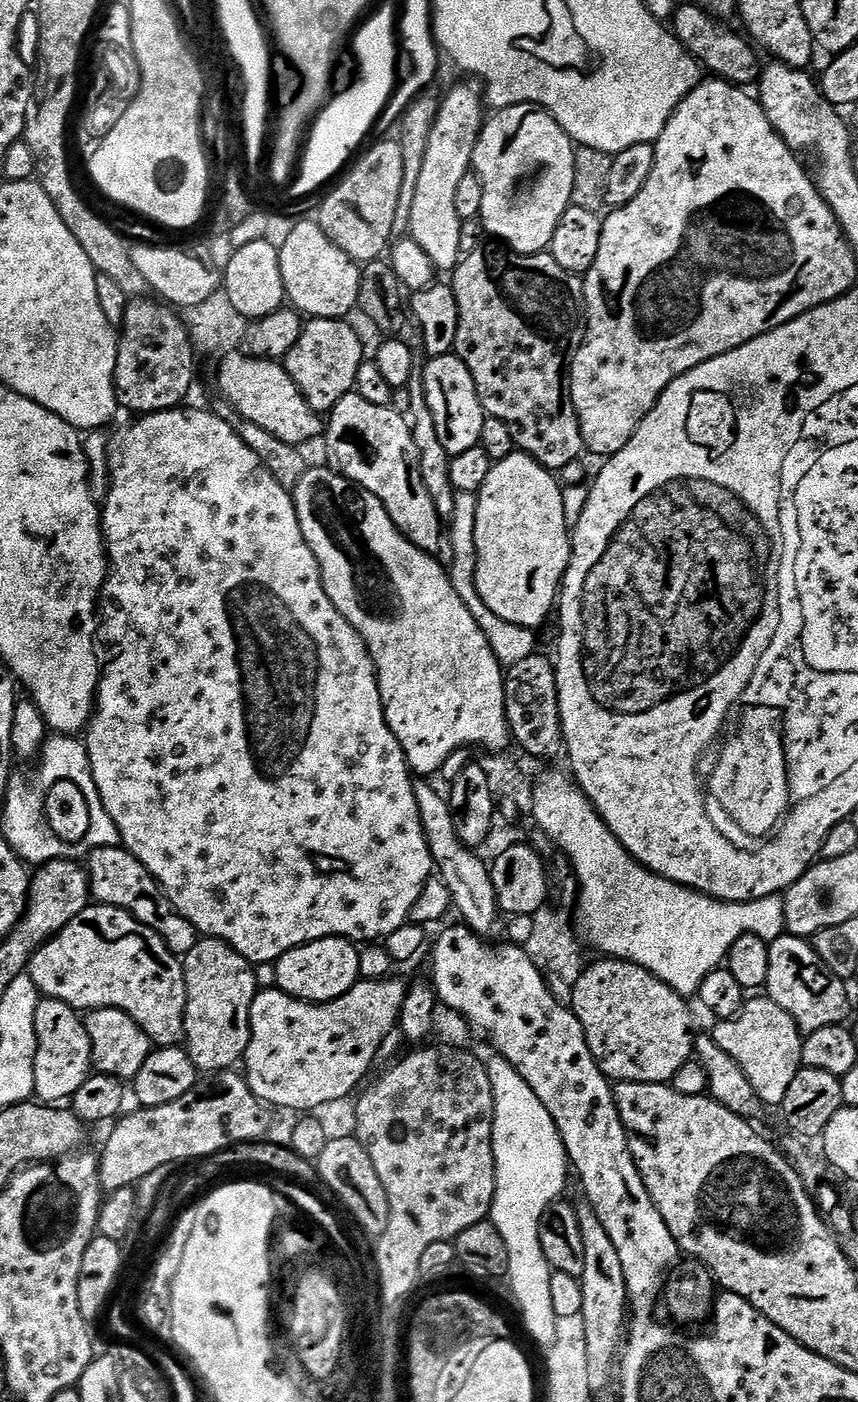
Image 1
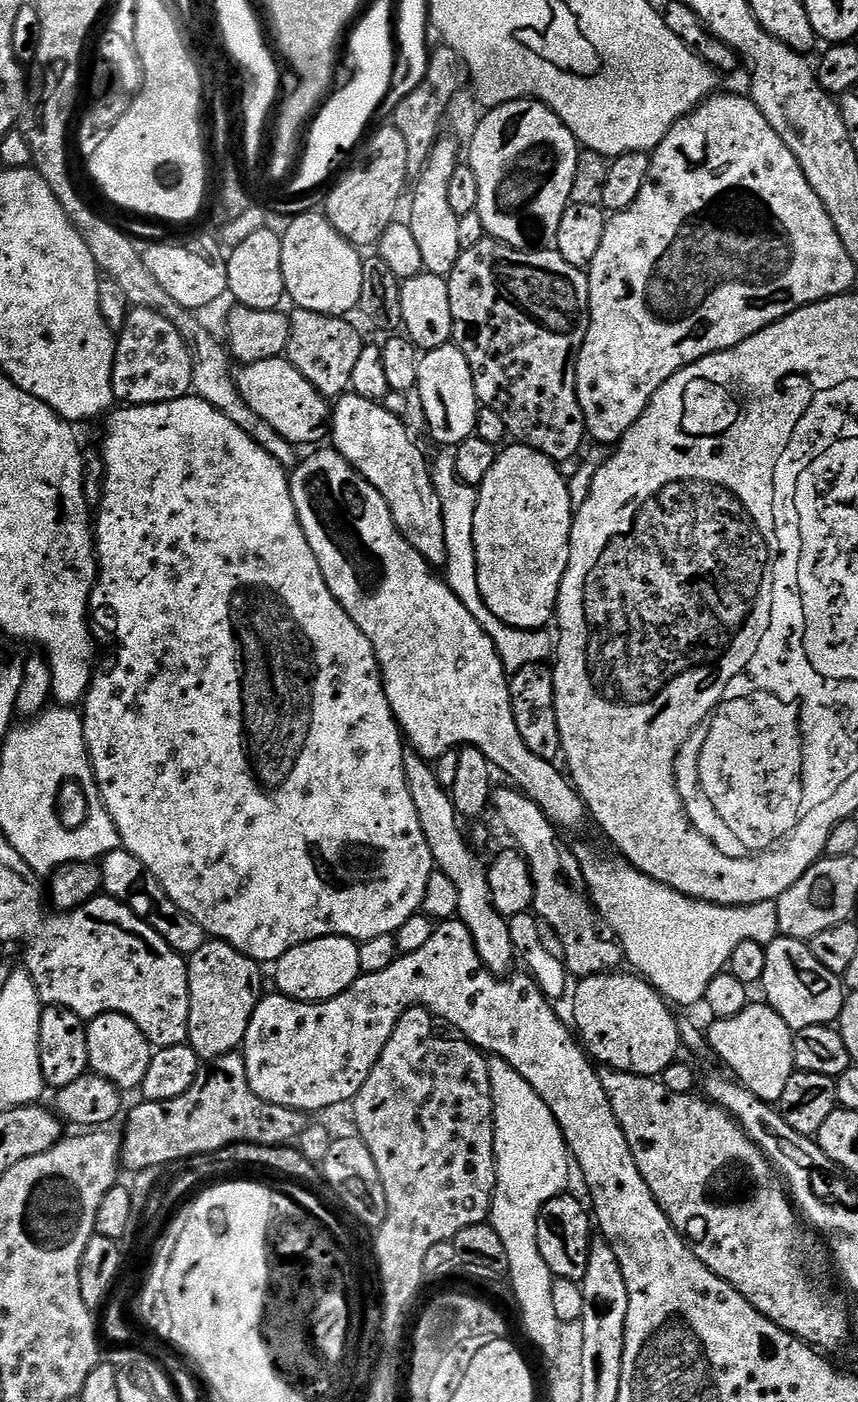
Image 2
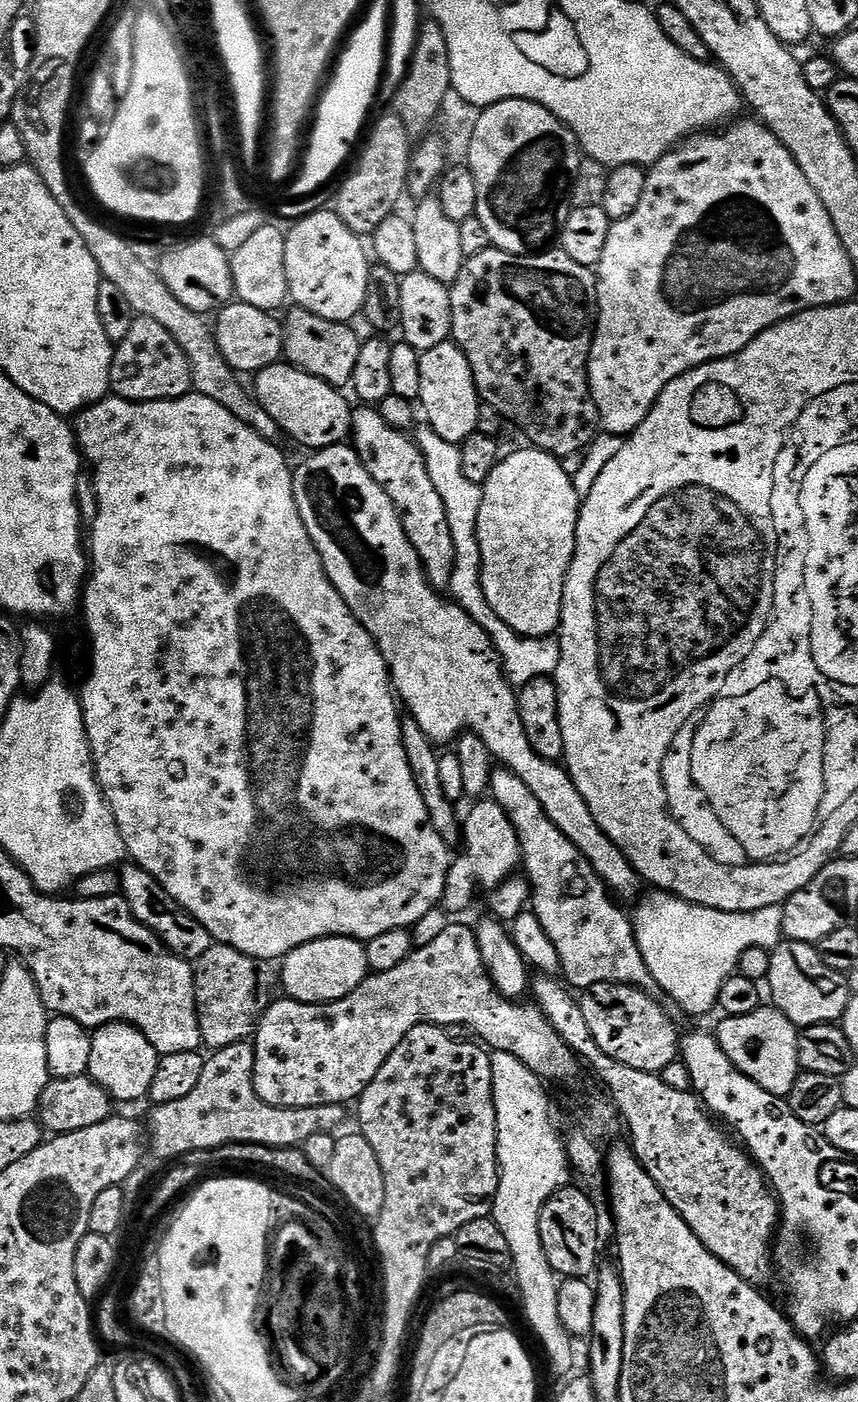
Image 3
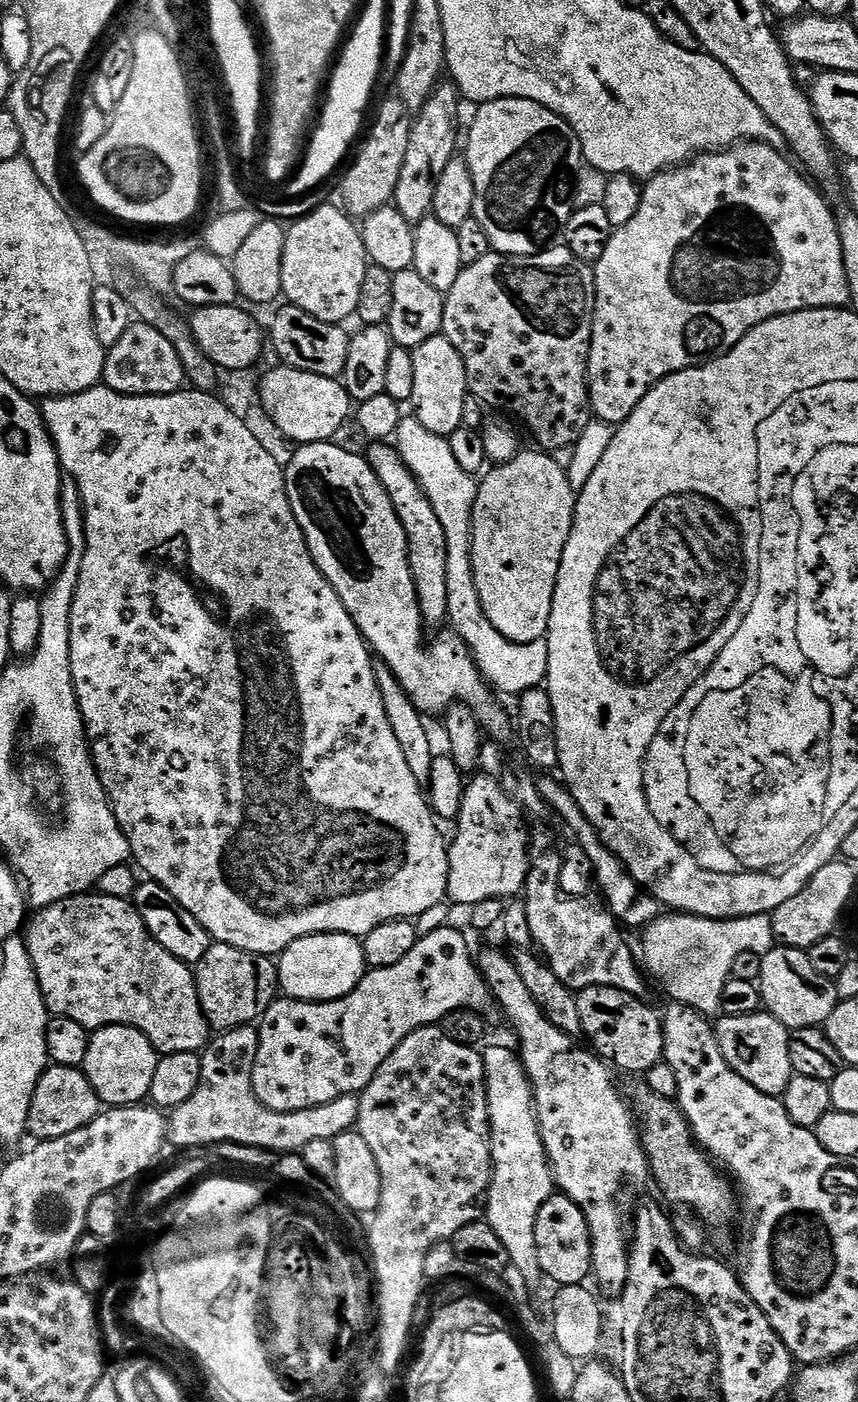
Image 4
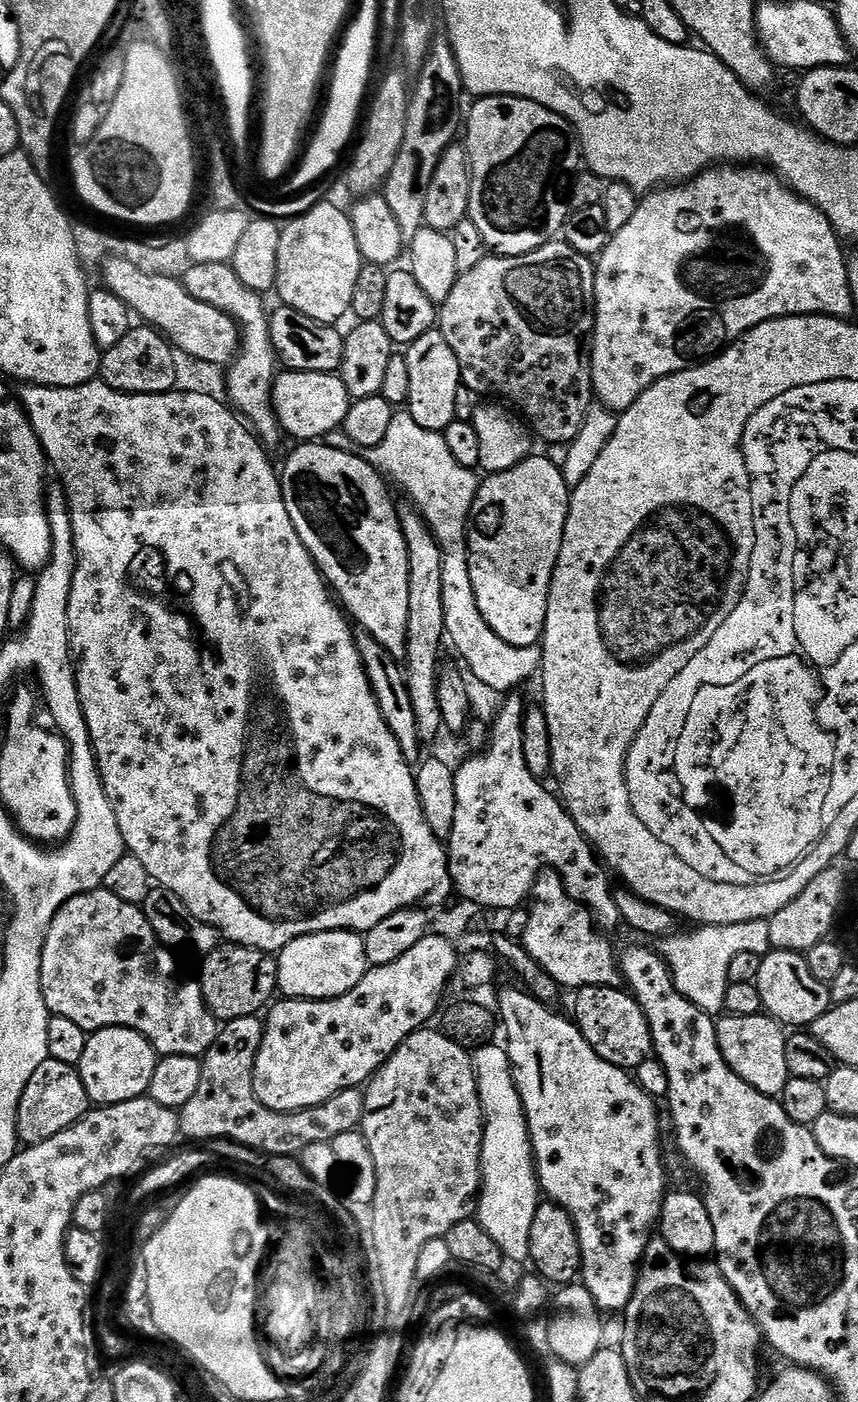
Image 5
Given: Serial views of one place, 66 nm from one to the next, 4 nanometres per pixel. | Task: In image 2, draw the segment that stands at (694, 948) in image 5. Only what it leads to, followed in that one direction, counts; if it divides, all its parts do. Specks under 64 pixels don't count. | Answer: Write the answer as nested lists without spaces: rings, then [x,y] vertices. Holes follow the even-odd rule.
[[[578,843],[574,851],[588,883],[592,905],[601,921],[612,927],[611,935],[624,949],[627,963],[632,963],[637,968],[633,969],[673,1005],[699,1005],[706,986],[727,969],[730,954],[741,942],[749,940],[767,946],[780,936],[778,910],[773,901],[747,906],[709,904],[642,874],[619,854],[607,856],[588,844]]]

